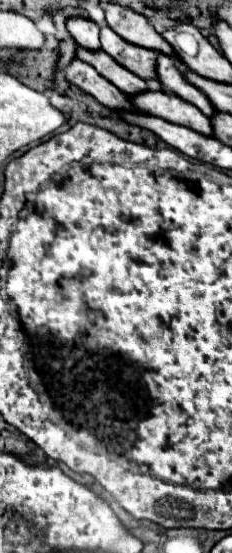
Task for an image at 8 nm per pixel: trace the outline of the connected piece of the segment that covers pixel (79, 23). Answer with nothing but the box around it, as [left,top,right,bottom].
[65,16,101,50]

